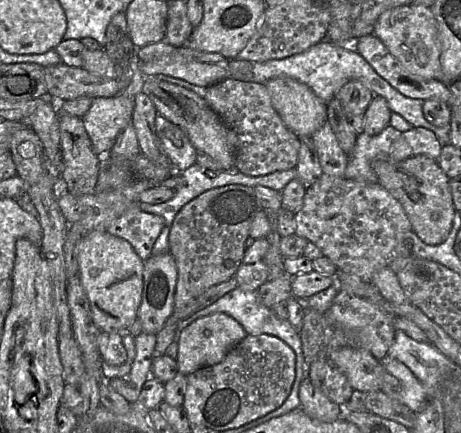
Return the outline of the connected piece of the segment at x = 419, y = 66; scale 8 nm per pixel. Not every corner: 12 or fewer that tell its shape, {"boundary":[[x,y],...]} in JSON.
{"boundary":[[430,7],[383,12],[374,27],[411,73],[441,81],[438,25]]}

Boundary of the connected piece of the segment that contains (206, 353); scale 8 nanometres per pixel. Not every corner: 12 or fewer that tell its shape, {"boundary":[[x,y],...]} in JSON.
{"boundary":[[224,313],[180,334],[176,359],[188,376],[222,362],[247,335]]}

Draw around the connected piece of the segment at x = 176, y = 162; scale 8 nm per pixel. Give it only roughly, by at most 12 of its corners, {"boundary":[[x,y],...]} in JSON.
{"boundary":[[157,112],[155,130],[176,172],[197,164],[183,129]]}

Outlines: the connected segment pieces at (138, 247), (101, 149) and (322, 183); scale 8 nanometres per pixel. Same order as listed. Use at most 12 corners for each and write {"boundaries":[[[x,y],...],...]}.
{"boundaries":[[[133,205],[107,232],[128,241],[145,261],[164,226]],[[97,97],[81,118],[99,160],[131,122],[134,98]],[[325,173],[295,235],[371,282],[412,225],[382,185]]]}

